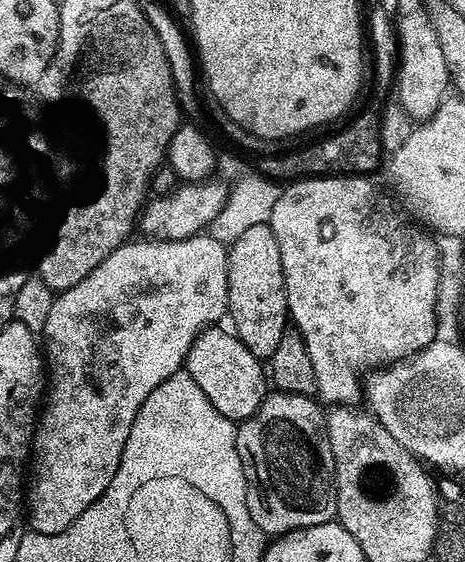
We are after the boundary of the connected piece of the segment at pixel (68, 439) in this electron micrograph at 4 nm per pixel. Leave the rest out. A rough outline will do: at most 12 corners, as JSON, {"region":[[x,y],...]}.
{"region":[[143,238],[58,293],[25,520],[113,482],[228,315],[228,245]]}

